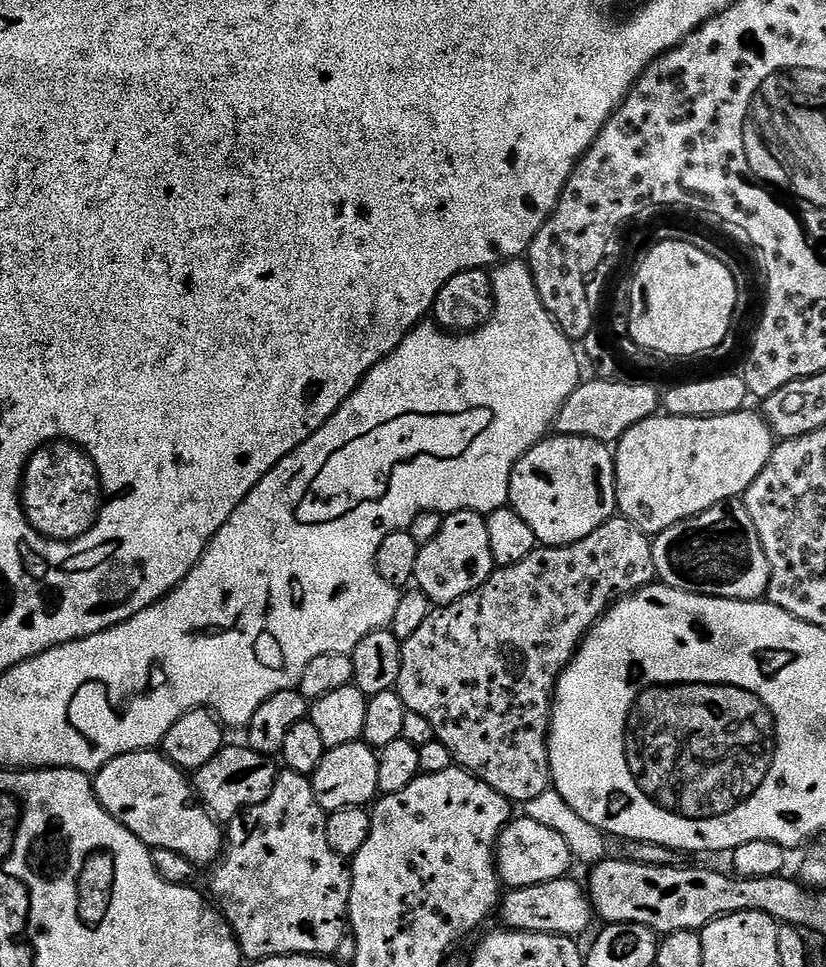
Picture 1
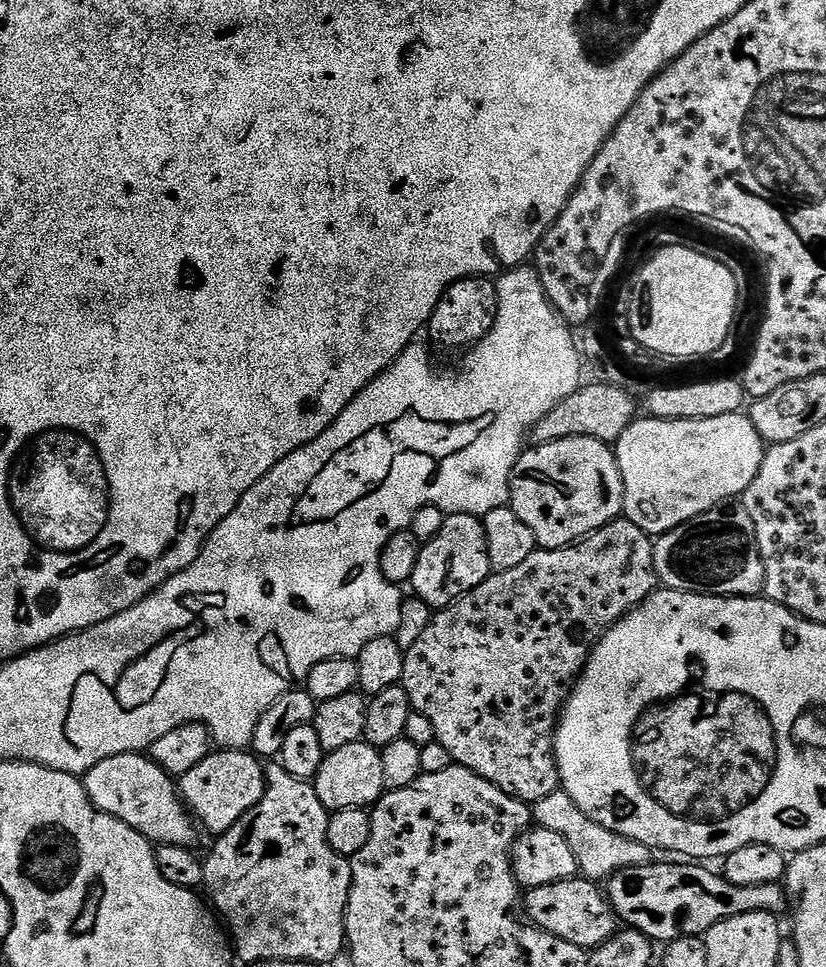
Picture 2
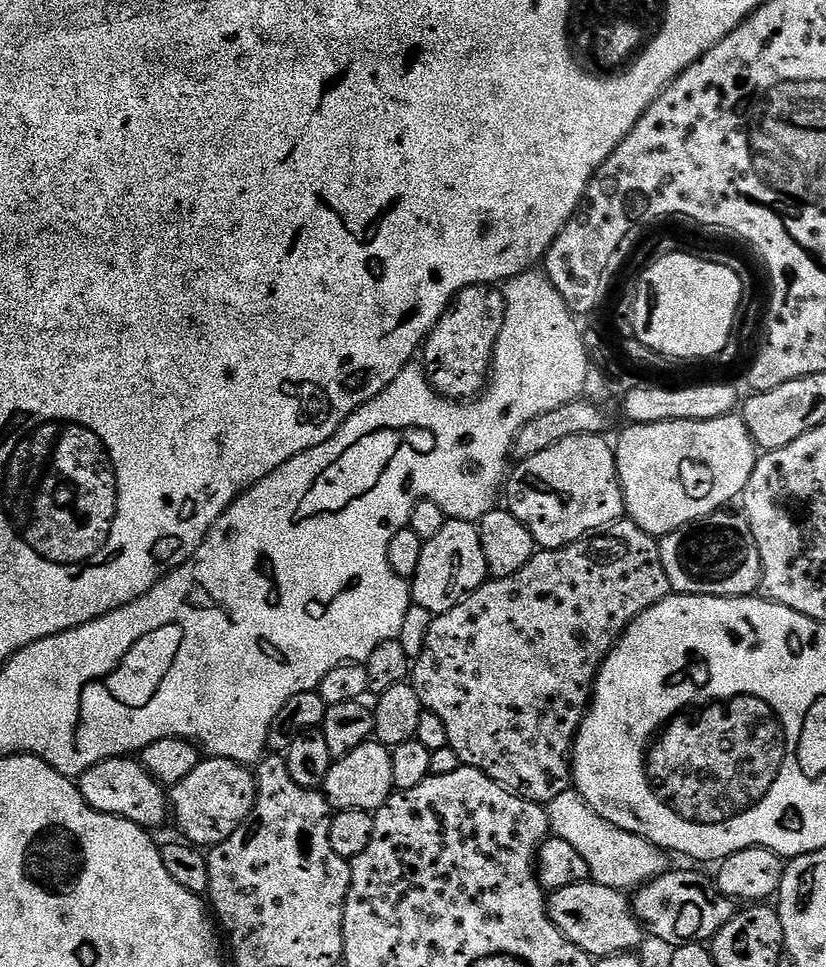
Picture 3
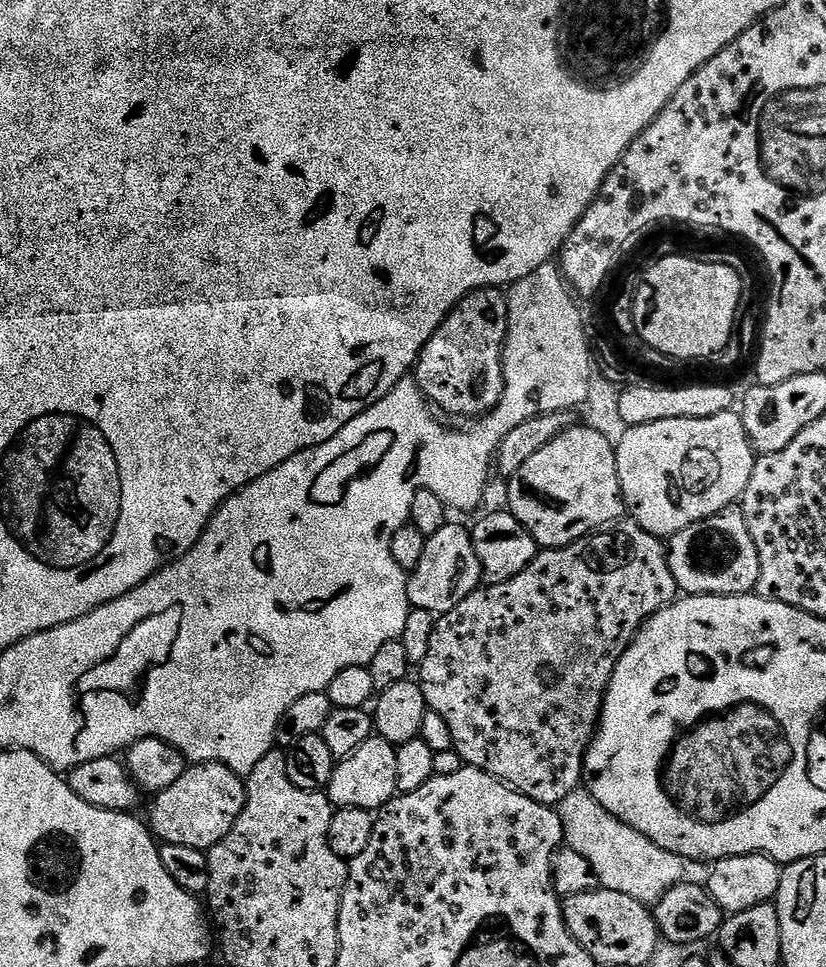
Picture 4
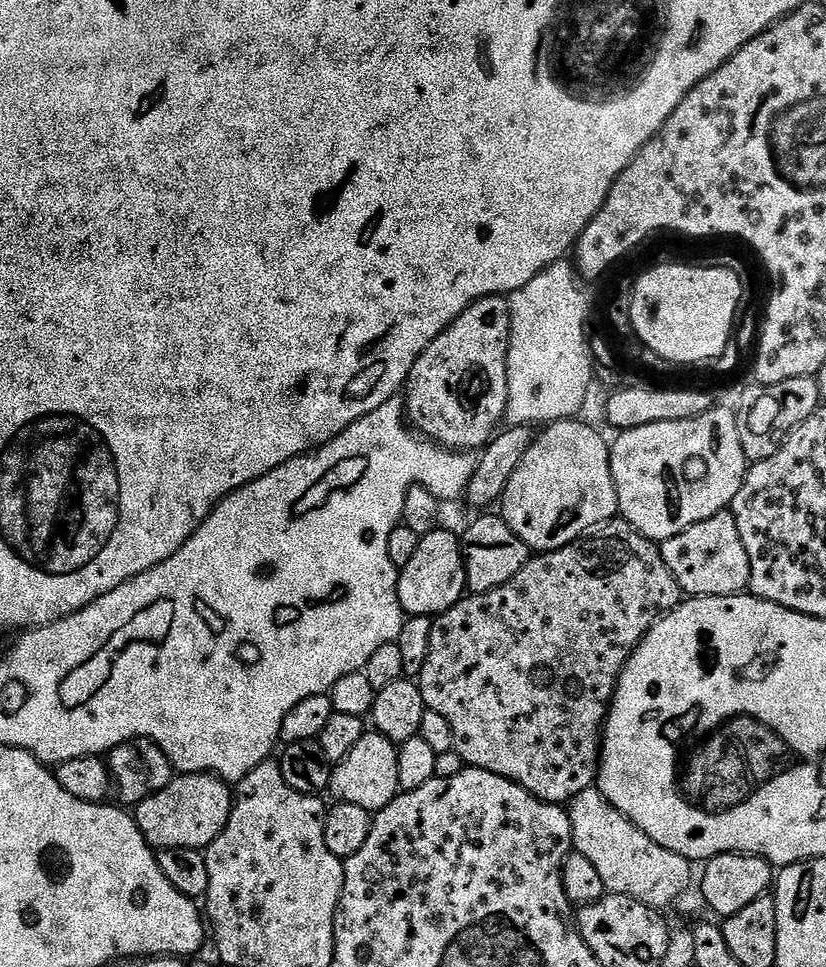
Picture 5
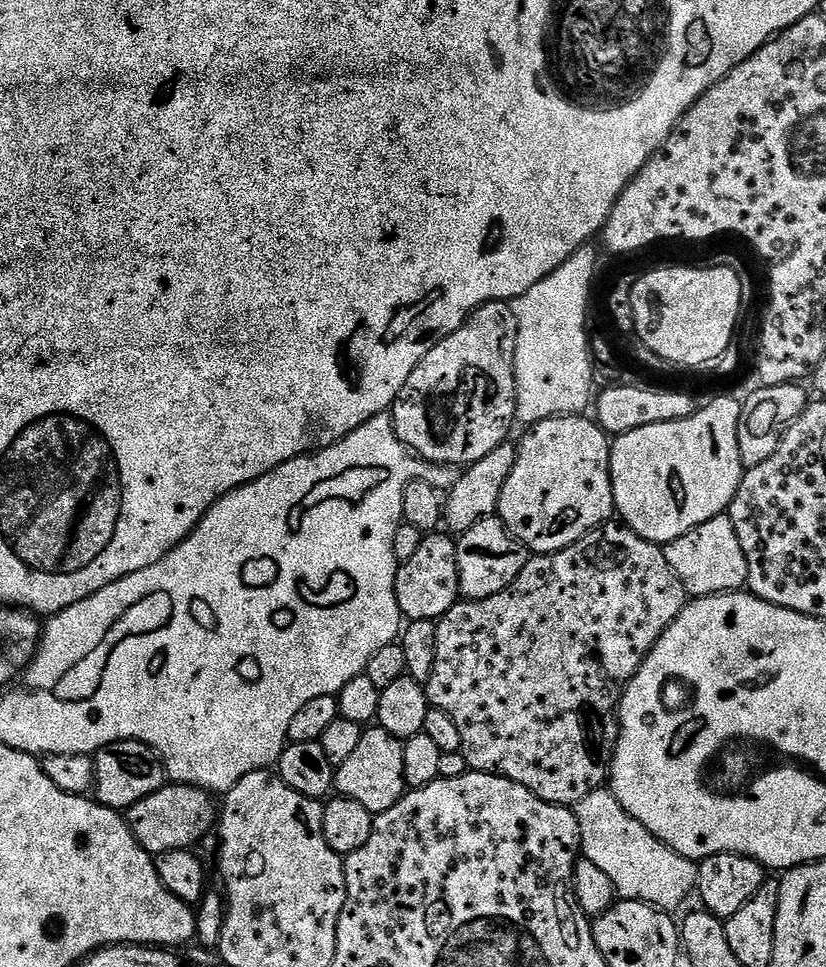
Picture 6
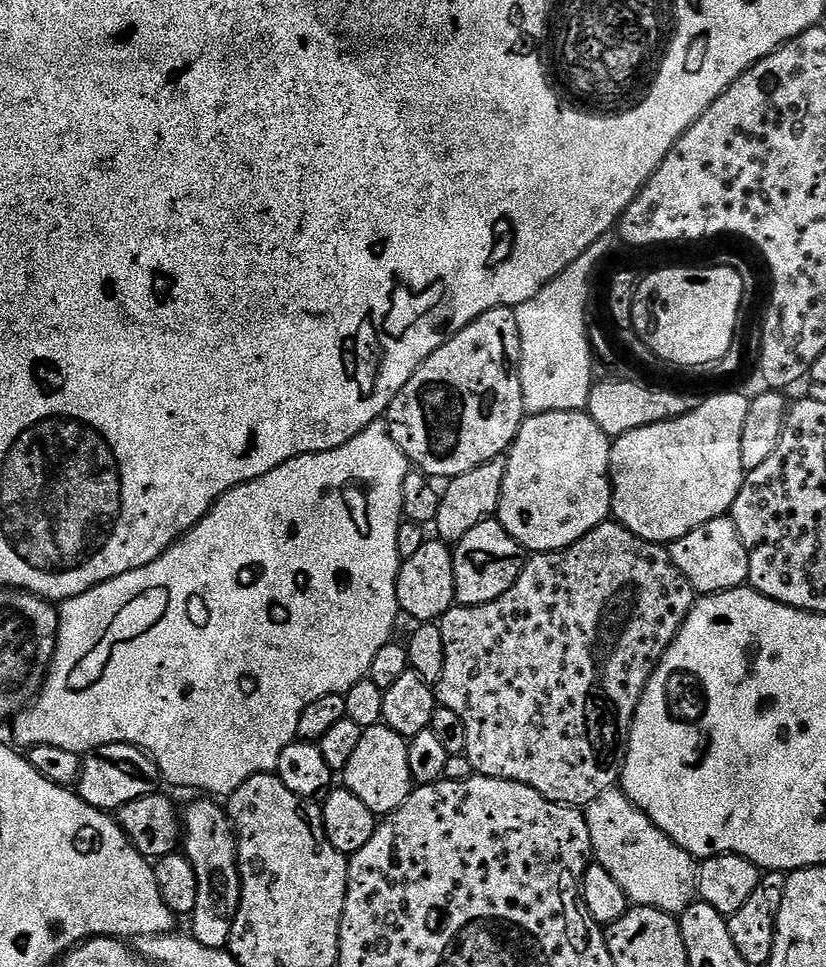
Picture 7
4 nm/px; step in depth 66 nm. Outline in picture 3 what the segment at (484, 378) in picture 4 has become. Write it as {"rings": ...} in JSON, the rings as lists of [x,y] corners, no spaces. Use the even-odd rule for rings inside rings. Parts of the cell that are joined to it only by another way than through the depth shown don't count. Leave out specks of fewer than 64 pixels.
{"rings":[[[475,284],[456,295],[422,345],[422,367],[441,396],[468,402],[485,391],[492,370],[492,355],[505,318],[506,302],[499,287]]]}

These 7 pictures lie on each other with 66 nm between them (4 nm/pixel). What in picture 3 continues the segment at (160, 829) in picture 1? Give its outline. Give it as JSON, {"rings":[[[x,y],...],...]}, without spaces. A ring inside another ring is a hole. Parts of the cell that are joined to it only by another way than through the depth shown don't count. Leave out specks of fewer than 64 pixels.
{"rings":[[[136,758],[103,760],[78,778],[80,793],[94,810],[111,816],[121,816],[145,830],[153,830],[169,815],[170,804],[165,789],[146,771],[143,763]]]}

